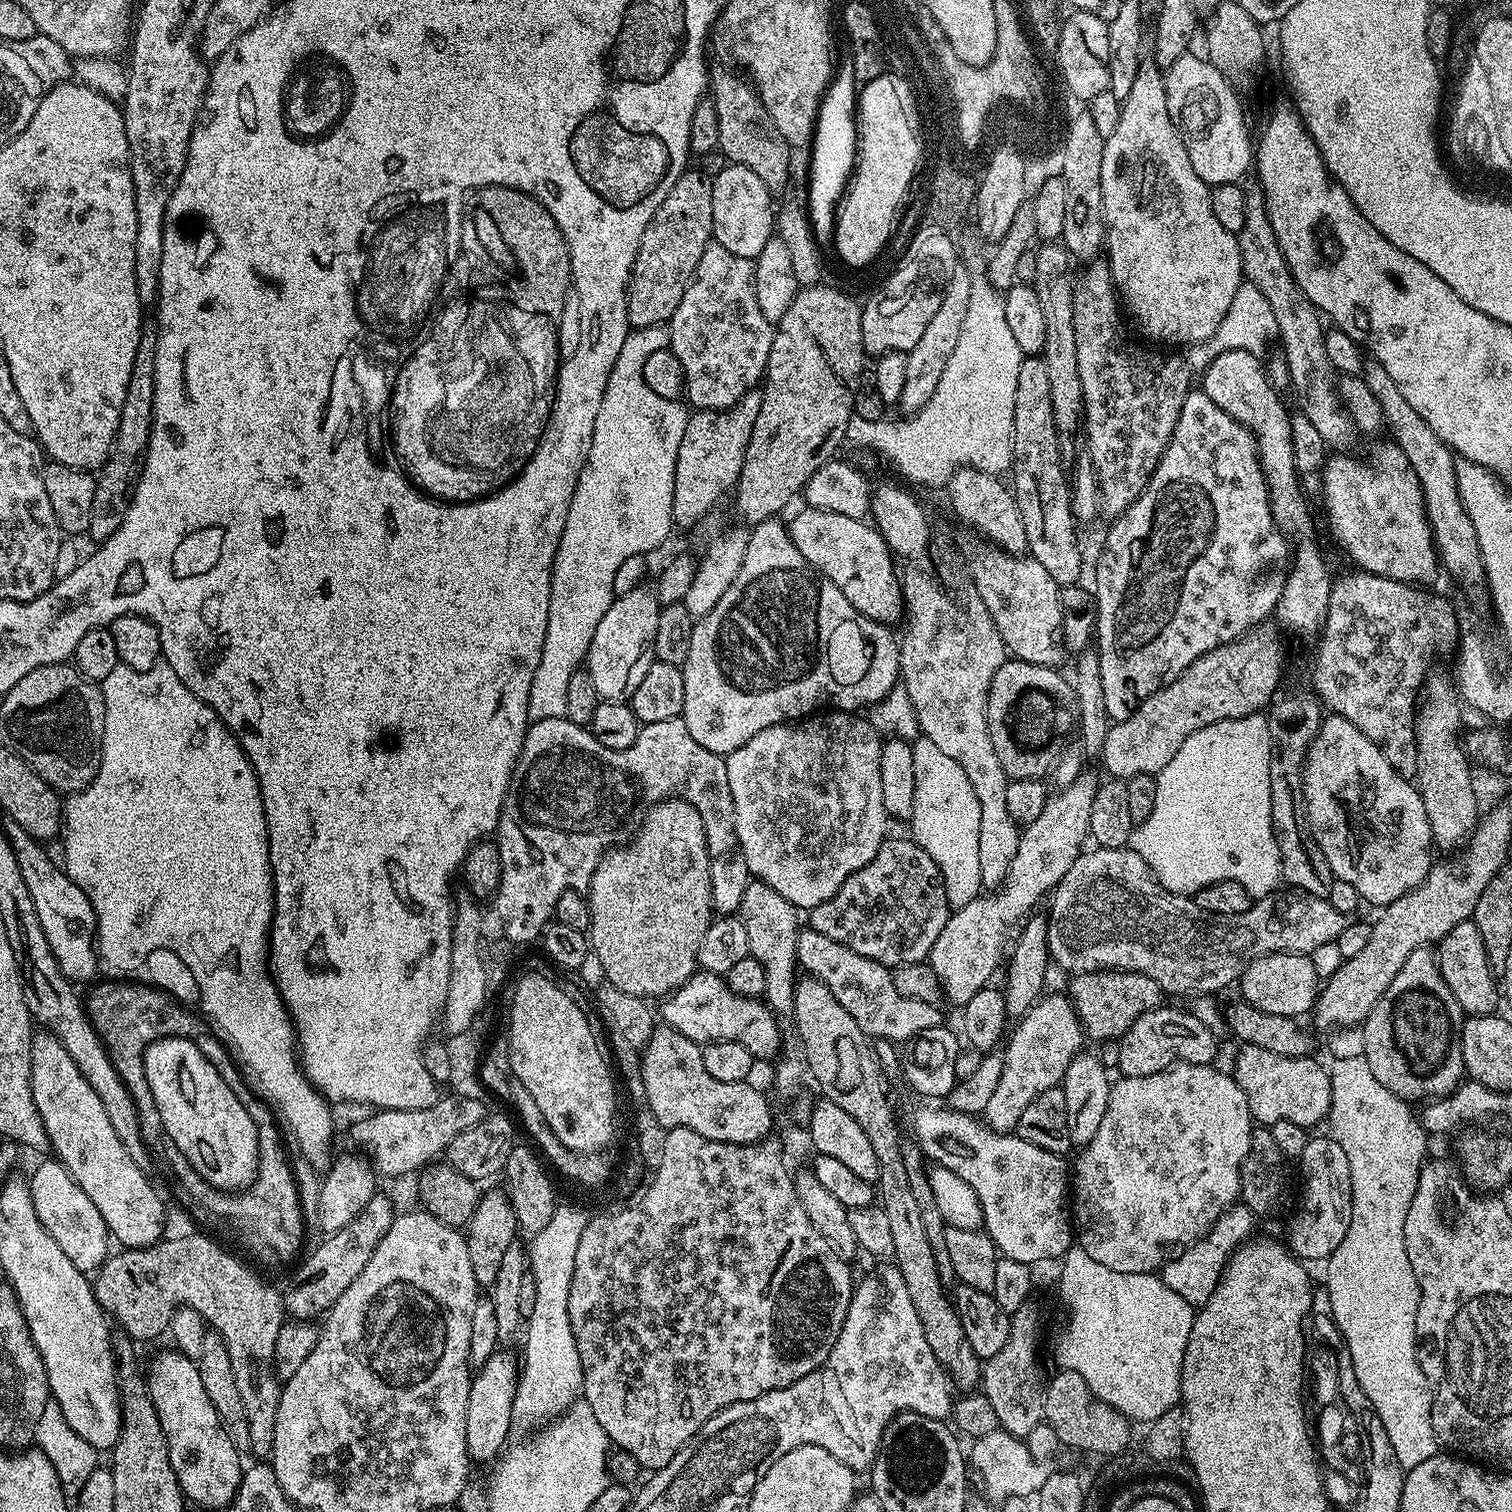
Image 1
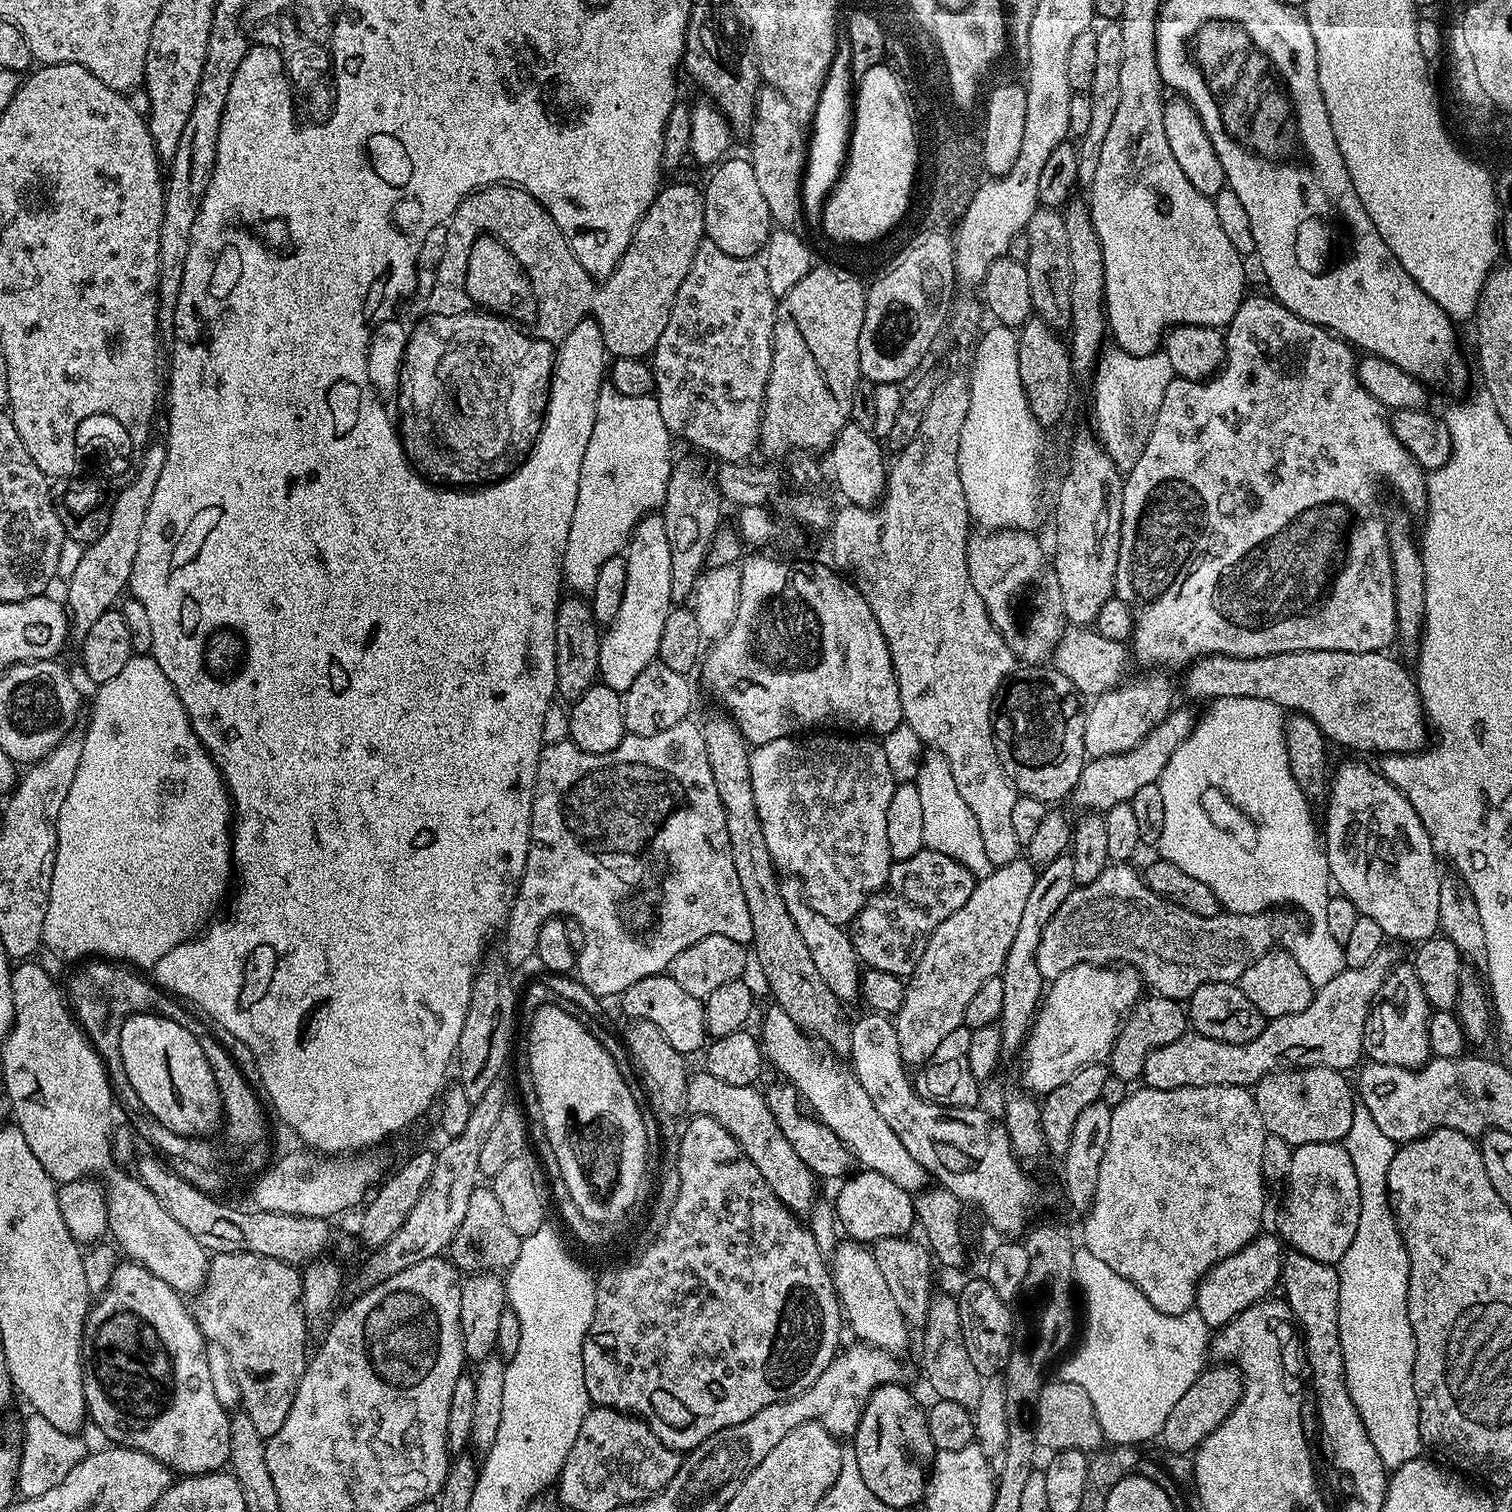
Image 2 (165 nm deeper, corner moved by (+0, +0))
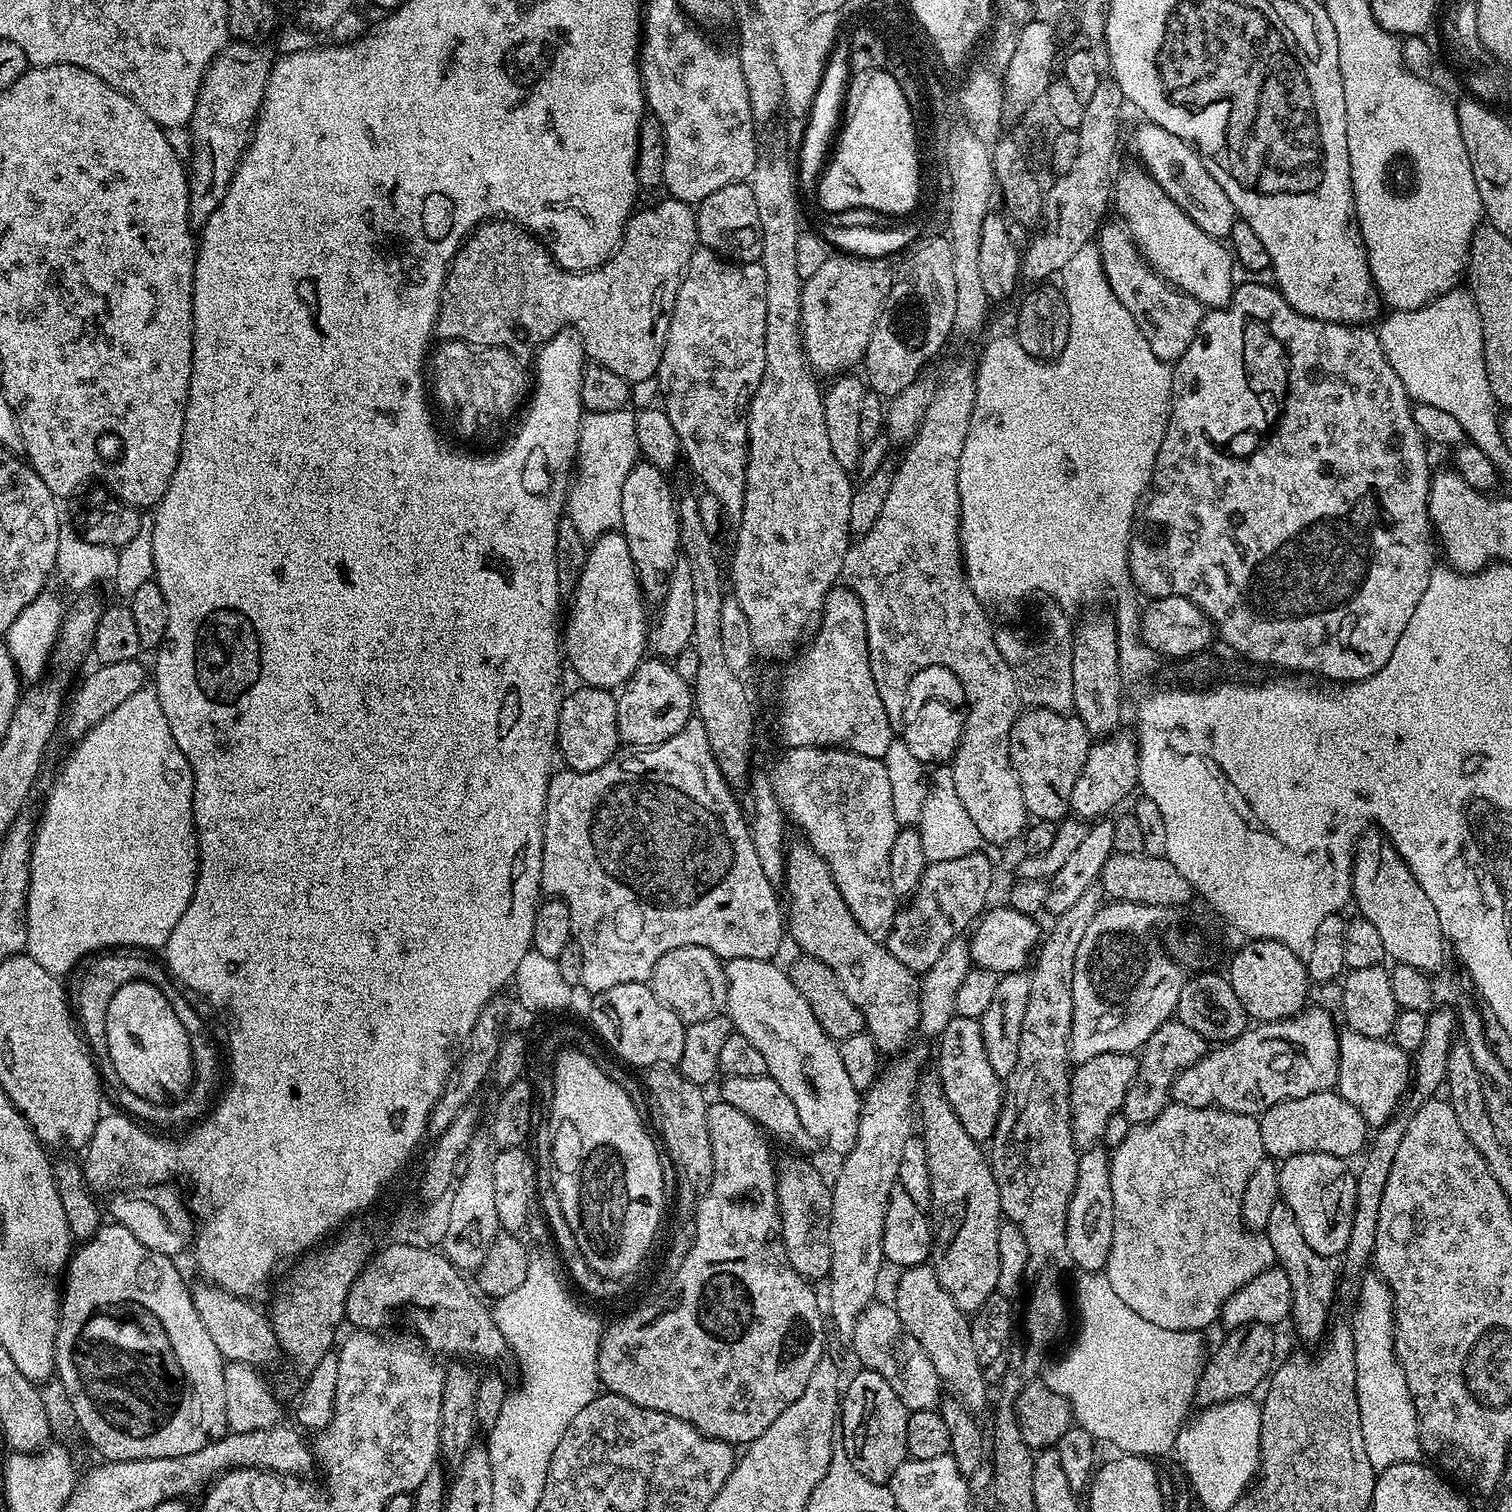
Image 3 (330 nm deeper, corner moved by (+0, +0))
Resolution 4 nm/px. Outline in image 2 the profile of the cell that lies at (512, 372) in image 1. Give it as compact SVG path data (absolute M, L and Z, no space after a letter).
M456 316L455 319L428 320L428 323L418 326L407 338L408 344L405 346L398 385L400 393L398 431L400 443L404 445L404 452L408 456L408 463L433 485L455 486L460 490L495 484L496 481L504 480L512 475L527 460L540 436L540 428L544 424L544 414L548 410L548 393L552 390L552 374L557 349L549 341L538 340L526 333L520 333L507 322L497 323L496 320L483 316Z

